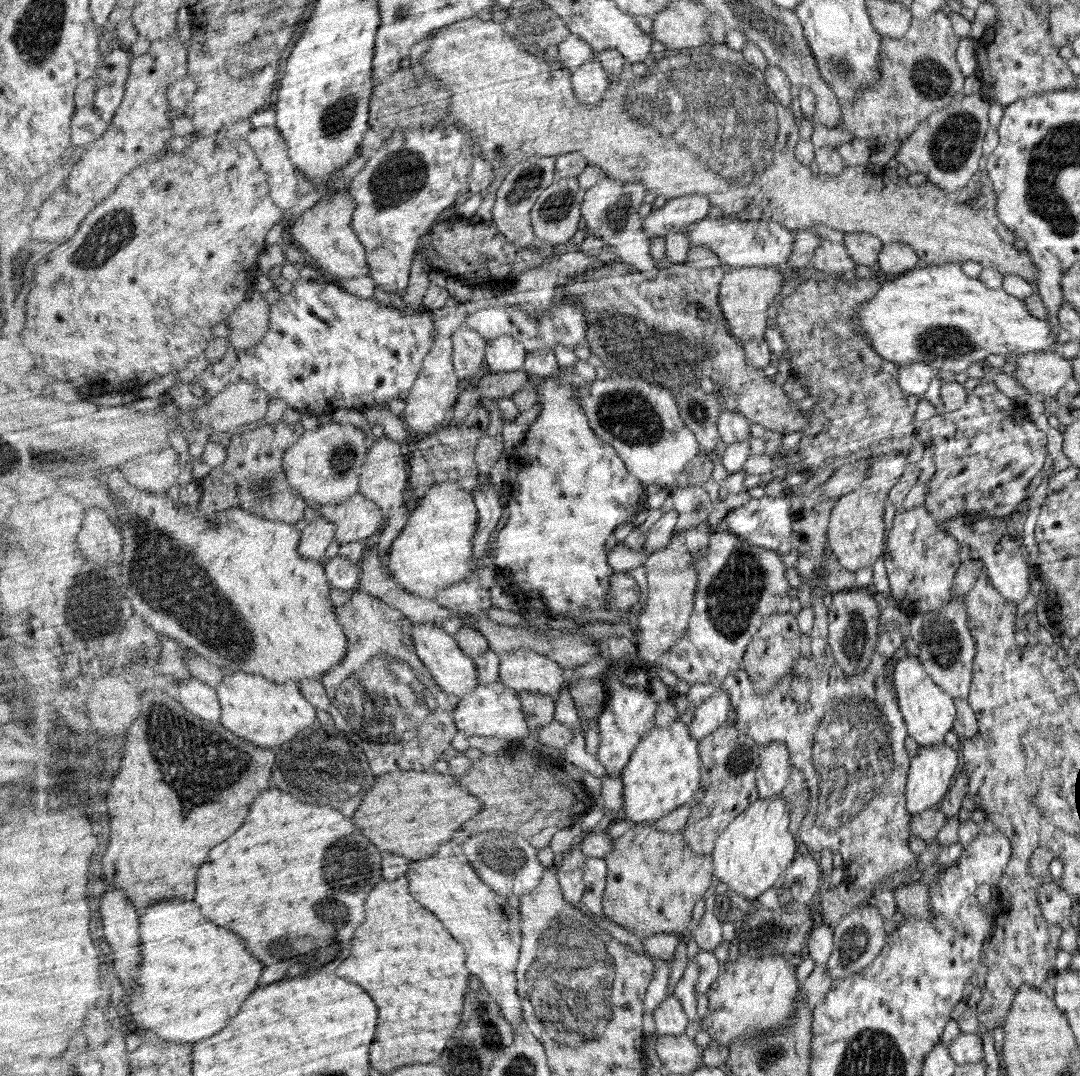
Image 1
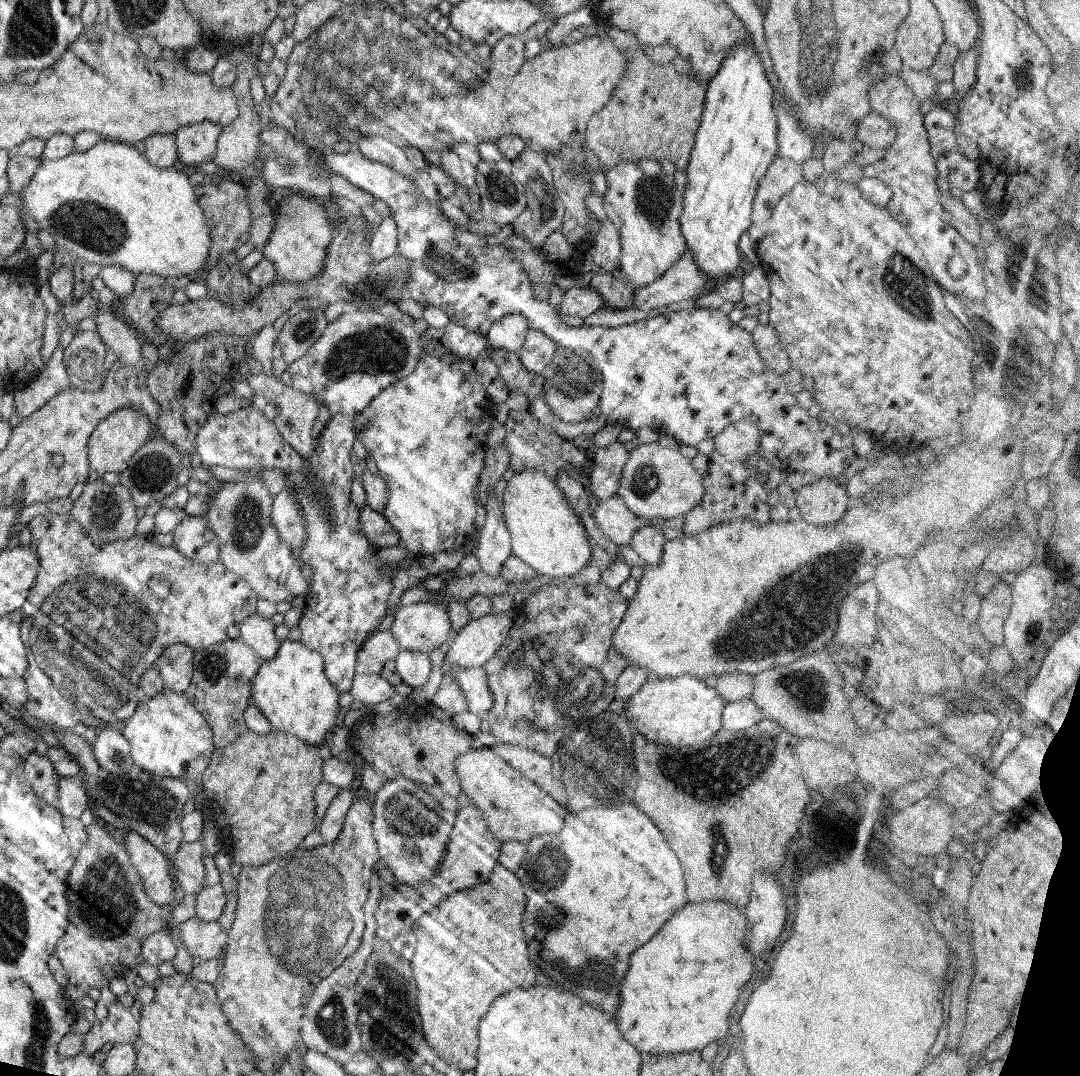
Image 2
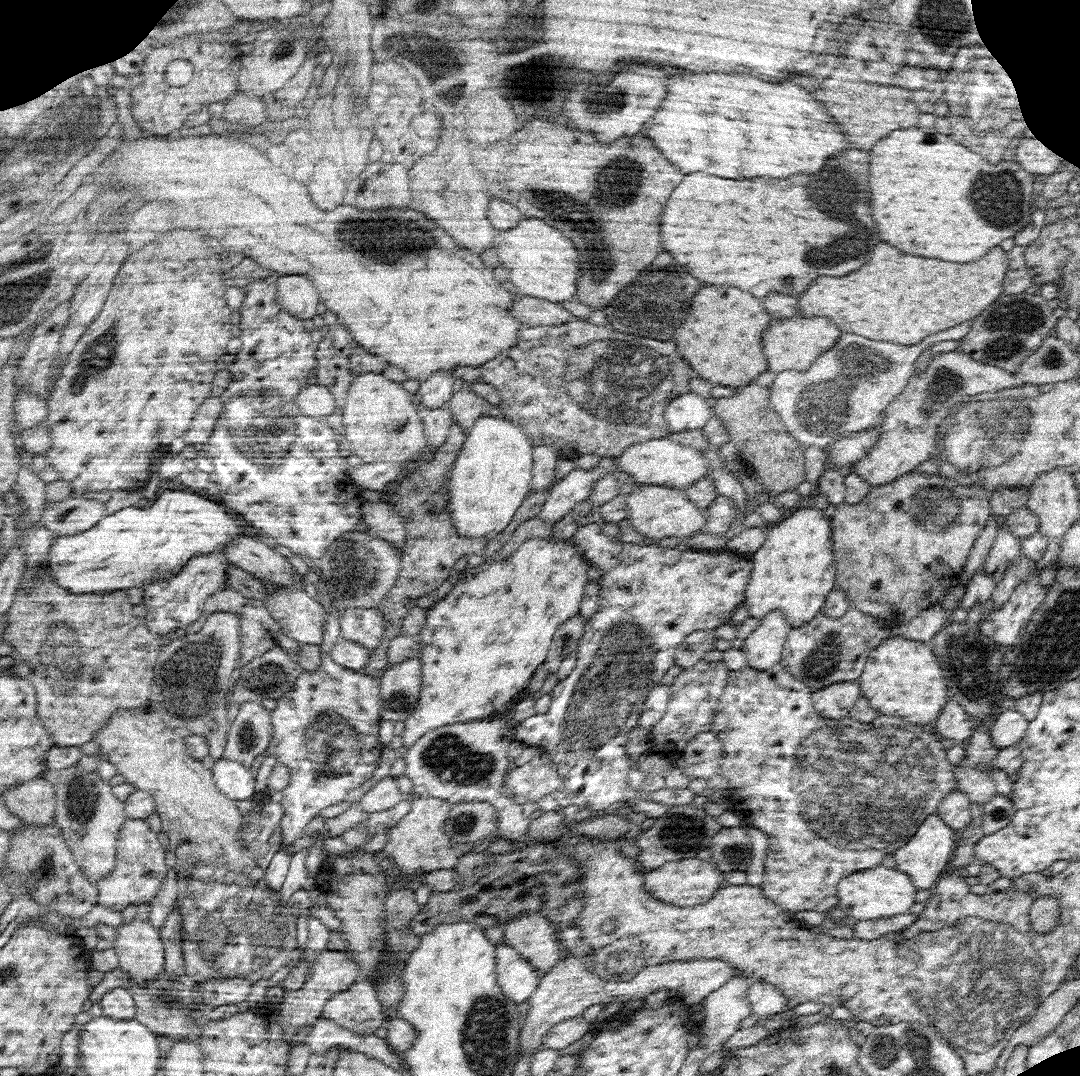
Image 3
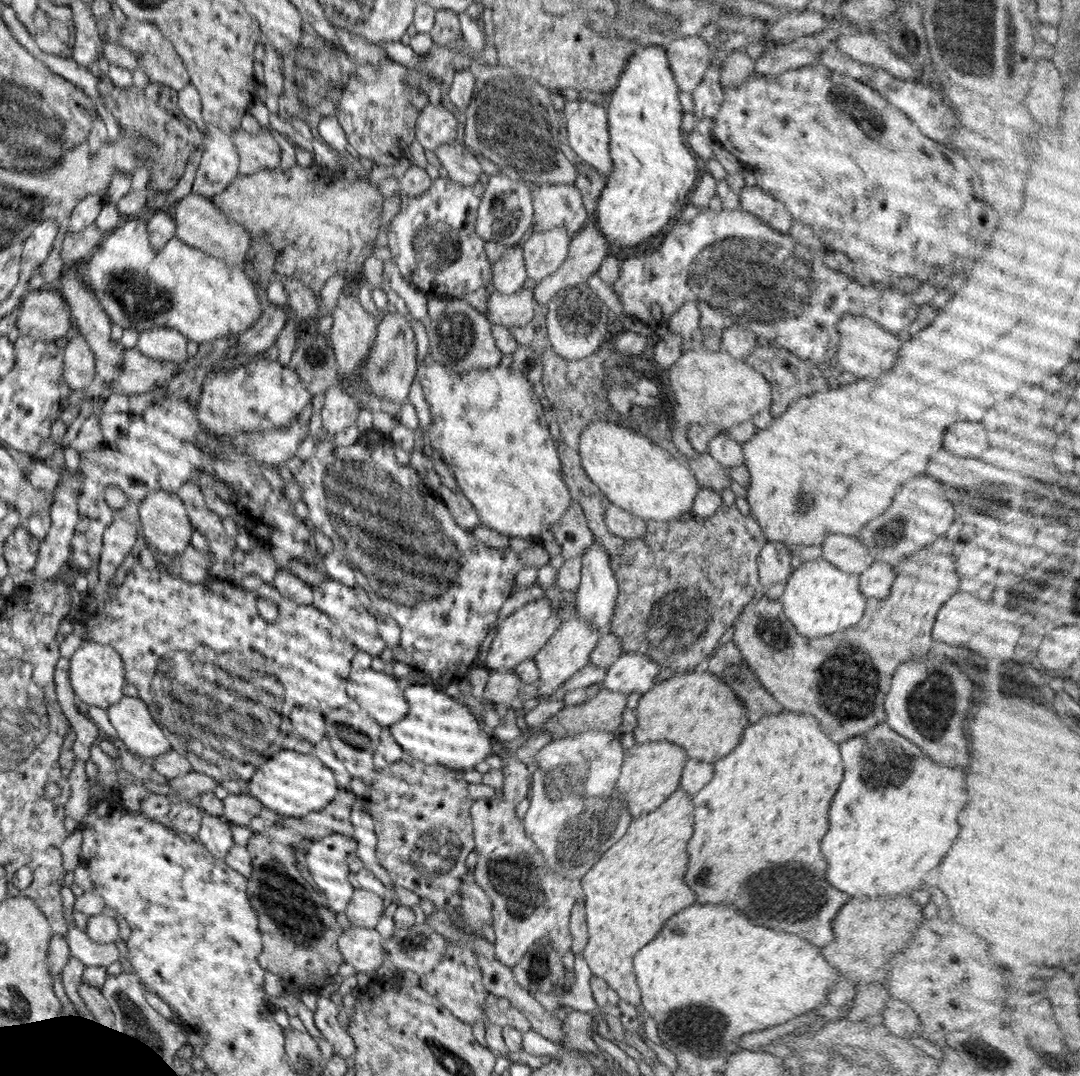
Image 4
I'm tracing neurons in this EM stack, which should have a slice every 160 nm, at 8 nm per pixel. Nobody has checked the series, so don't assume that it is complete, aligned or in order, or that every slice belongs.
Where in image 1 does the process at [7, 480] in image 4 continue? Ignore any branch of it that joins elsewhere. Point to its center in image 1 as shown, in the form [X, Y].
[945, 650]

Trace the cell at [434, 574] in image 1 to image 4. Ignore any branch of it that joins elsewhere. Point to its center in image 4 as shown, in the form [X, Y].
[636, 474]

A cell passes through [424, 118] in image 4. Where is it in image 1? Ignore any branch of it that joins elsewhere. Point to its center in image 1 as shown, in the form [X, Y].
[611, 209]

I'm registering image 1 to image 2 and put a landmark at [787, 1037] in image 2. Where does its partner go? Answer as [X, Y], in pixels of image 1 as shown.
[56, 999]

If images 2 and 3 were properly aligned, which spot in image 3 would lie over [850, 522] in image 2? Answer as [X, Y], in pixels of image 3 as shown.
[306, 250]

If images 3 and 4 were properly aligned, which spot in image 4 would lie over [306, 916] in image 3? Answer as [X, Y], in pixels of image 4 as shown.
[301, 160]

